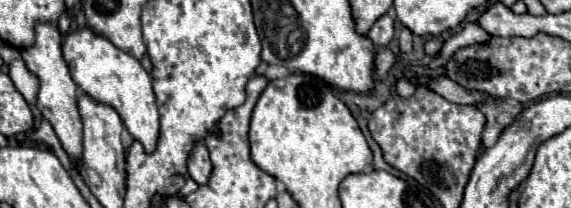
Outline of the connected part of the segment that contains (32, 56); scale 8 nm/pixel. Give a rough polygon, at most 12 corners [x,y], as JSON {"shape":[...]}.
{"shape":[[36,24],[20,50],[38,78],[36,108],[64,150],[82,152],[76,82],[62,58],[56,24]]}

